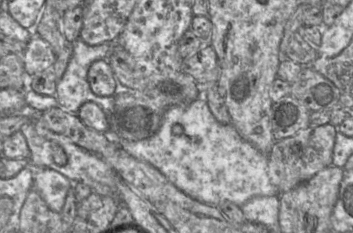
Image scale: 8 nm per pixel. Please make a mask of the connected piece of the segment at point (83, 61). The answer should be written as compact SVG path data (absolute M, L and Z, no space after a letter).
M81 38L72 43L72 54L67 65L67 69L60 80L57 81L57 88L55 97L59 103L58 107L62 108L64 111L72 115L77 115L80 107L86 102L96 103L106 114L107 118L110 119L111 127L111 115L114 108L114 96L104 97L96 95L90 88L89 82L87 80L87 75L90 66L97 60L106 60L108 56L112 53L113 48L115 47L115 42L107 42L100 45L91 46L85 43Z

